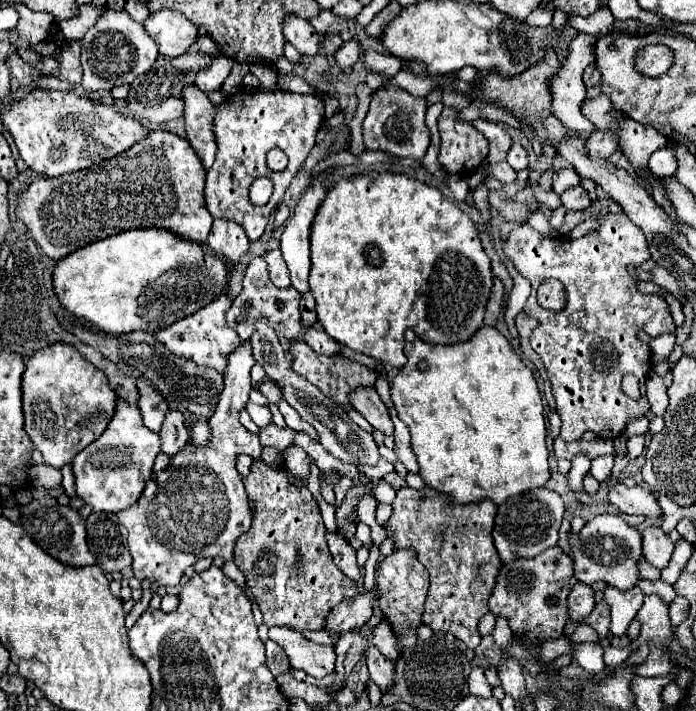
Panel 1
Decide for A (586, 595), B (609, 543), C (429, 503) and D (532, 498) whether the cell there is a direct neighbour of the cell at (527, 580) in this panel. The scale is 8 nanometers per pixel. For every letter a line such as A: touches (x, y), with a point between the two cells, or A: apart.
A: touches (566, 600)
B: touches (573, 566)
C: touches (494, 587)
D: touches (531, 557)

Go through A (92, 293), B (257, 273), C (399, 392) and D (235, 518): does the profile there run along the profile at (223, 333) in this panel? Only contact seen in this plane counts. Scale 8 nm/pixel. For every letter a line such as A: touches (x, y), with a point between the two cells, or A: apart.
A: touches (190, 315)
B: touches (229, 325)
C: apart
D: touches (230, 354)

